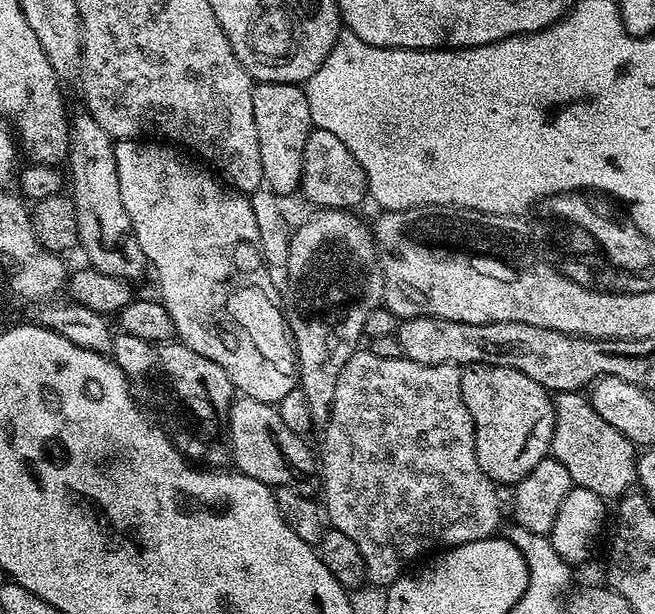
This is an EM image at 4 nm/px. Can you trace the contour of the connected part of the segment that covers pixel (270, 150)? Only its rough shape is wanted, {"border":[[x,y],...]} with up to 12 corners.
{"border":[[257,83],[264,184],[300,187],[313,130],[299,84]]}

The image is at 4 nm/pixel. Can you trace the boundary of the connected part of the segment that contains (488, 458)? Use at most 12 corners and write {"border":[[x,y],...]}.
{"border":[[518,370],[460,373],[476,461],[515,486],[549,459],[556,407]]}

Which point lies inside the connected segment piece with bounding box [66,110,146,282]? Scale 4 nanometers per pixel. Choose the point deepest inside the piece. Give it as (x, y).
(104, 228)

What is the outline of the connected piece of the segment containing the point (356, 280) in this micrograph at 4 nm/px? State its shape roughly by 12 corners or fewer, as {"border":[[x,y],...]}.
{"border":[[295,225],[286,319],[313,425],[381,307],[374,232]]}

